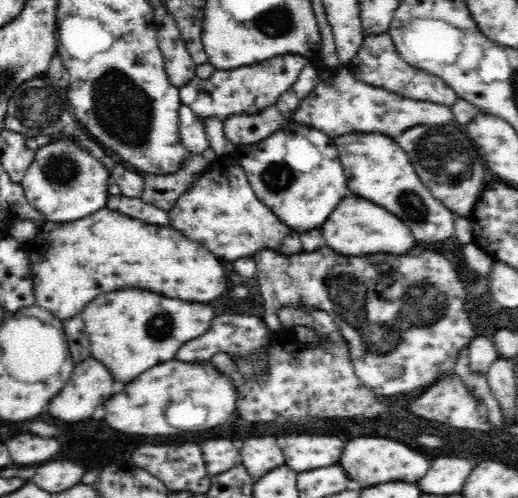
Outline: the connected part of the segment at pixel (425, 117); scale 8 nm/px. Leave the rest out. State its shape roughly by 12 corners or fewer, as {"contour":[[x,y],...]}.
{"contour":[[342,66],[318,82],[284,124],[331,138],[398,137],[446,125],[452,110],[400,99]]}

